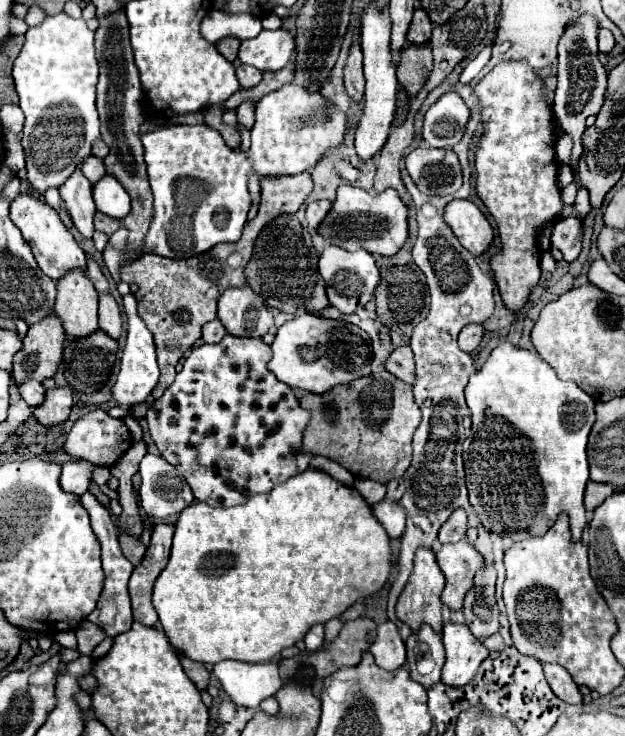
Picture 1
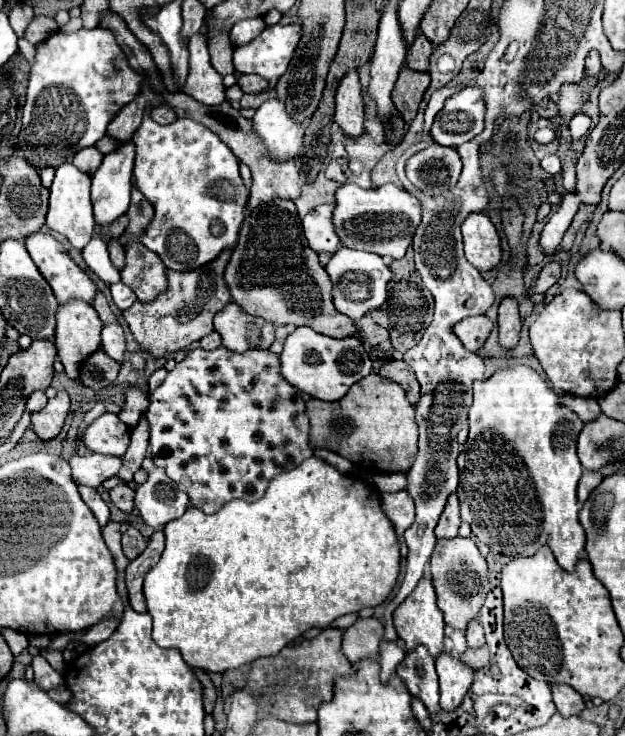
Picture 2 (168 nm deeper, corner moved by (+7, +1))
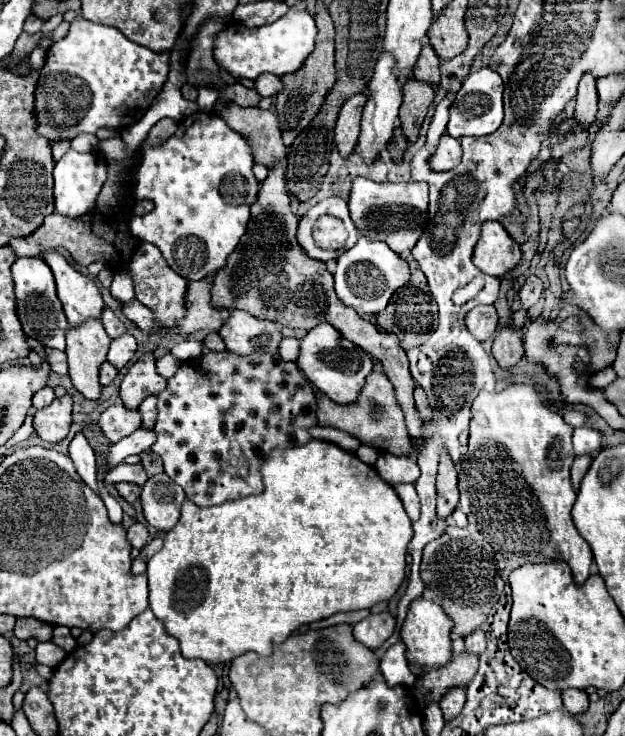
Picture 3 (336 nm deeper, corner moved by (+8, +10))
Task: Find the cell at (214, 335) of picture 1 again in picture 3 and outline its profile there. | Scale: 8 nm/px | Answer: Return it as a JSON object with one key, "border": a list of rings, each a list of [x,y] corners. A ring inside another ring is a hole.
{"border":[[[208,333],[204,337],[204,347],[210,349],[210,351],[224,351],[226,349],[226,345],[224,345],[224,341],[218,333]]]}

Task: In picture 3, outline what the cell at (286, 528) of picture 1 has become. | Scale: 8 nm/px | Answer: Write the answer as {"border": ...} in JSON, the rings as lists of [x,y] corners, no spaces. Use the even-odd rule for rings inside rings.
{"border":[[[312,439],[306,445],[274,451],[270,459],[262,465],[264,491],[260,495],[250,495],[238,501],[226,501],[216,507],[198,507],[190,499],[184,501],[178,523],[164,535],[164,547],[148,561],[148,589],[150,589],[150,609],[164,623],[168,635],[176,637],[186,659],[202,659],[206,663],[228,663],[242,653],[254,651],[260,655],[270,655],[276,645],[298,629],[300,625],[326,619],[340,611],[370,609],[374,603],[388,601],[406,577],[406,547],[412,539],[412,521],[408,519],[400,499],[396,497],[392,485],[380,479],[374,467],[364,465],[352,453],[344,453],[340,447]]]}

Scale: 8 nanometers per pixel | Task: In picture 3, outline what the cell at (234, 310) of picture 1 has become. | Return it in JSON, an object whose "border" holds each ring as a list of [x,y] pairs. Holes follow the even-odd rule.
{"border":[[[240,309],[230,311],[230,317],[218,333],[224,339],[226,349],[240,355],[248,355],[252,351],[278,351],[278,343],[282,339],[278,323],[252,317]]]}

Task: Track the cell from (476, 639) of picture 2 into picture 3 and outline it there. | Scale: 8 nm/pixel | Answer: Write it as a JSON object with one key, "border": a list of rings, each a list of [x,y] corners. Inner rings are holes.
{"border":[[[476,629],[470,635],[466,635],[464,641],[466,641],[466,651],[470,651],[470,653],[480,655],[486,649],[486,639],[484,639],[484,631],[482,629]]]}

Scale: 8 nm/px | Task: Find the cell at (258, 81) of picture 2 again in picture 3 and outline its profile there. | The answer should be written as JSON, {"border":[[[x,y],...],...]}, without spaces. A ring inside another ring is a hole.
{"border":[[[262,73],[260,77],[254,79],[254,89],[256,89],[262,97],[272,97],[272,95],[276,95],[276,93],[282,89],[282,81],[280,81],[280,77],[276,77],[276,75]]]}

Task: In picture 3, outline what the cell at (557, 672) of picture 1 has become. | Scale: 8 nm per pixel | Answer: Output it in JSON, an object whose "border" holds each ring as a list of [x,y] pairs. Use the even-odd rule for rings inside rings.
{"border":[[[564,689],[562,691],[562,701],[564,701],[566,711],[572,713],[572,715],[584,713],[588,709],[588,695],[580,689]]]}

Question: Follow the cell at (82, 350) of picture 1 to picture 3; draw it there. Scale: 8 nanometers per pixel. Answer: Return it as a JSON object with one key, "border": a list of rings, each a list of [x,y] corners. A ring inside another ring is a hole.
{"border":[[[104,361],[104,365],[100,367],[100,383],[102,385],[110,385],[116,375],[118,375],[118,369],[114,365],[110,365],[108,361]]]}

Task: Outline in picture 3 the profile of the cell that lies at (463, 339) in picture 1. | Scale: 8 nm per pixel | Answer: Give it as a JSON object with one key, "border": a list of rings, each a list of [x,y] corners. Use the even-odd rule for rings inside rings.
{"border":[[[478,305],[466,313],[466,327],[478,339],[486,341],[498,329],[498,315],[494,305]]]}

